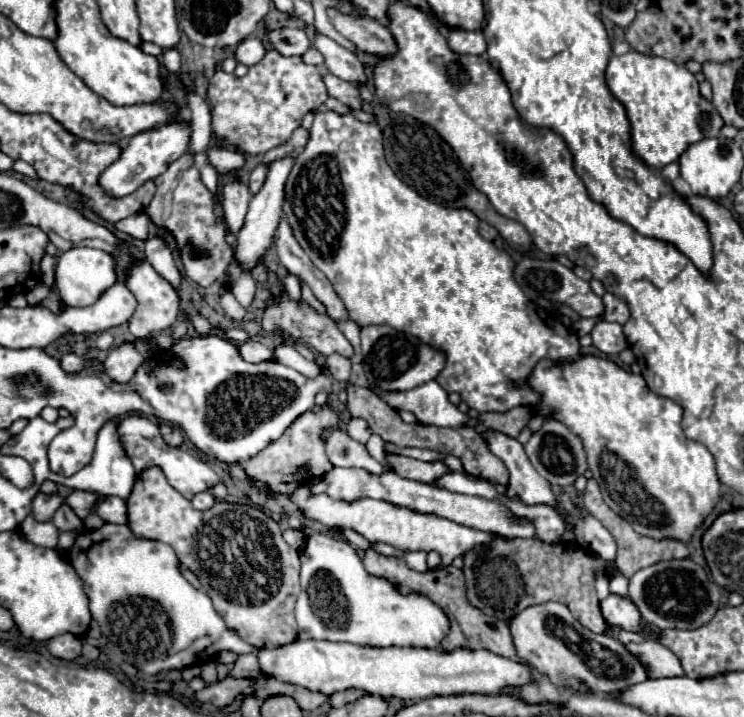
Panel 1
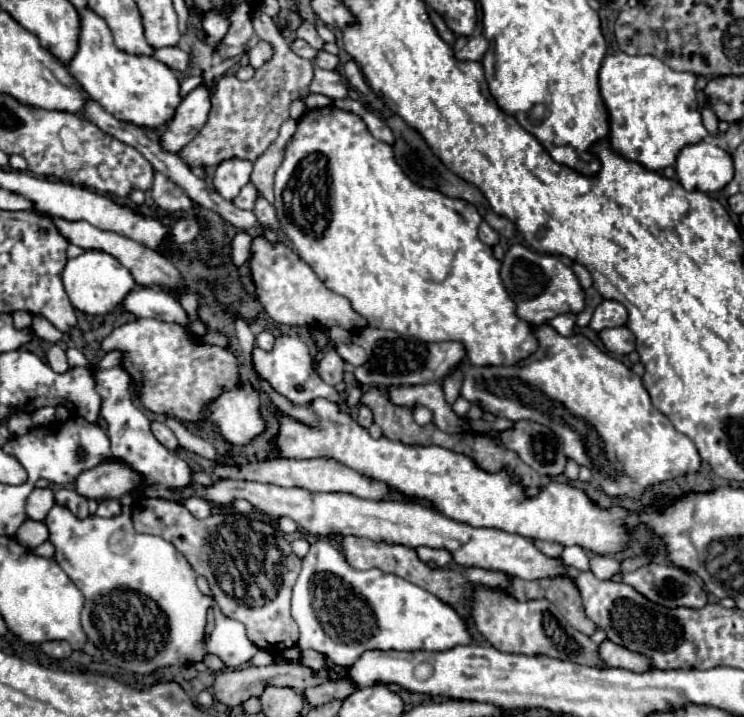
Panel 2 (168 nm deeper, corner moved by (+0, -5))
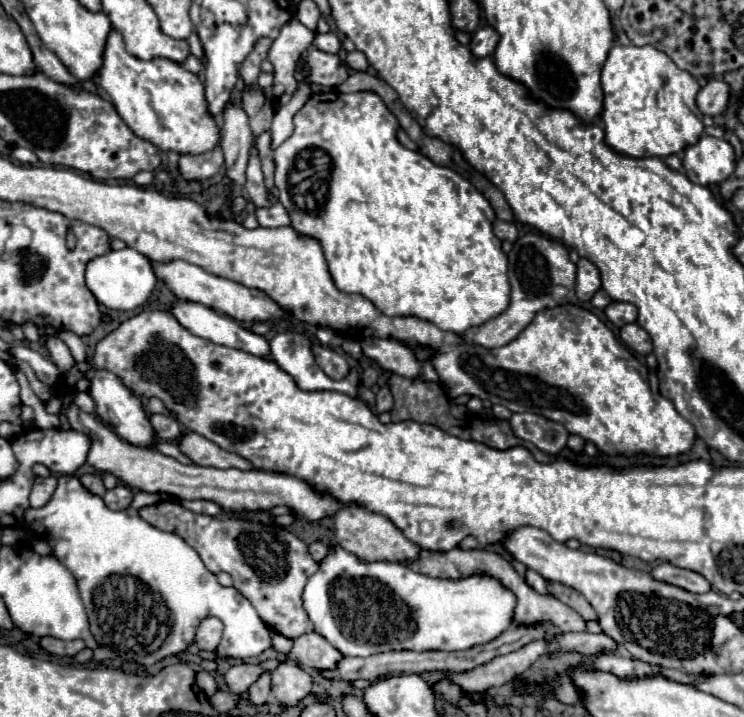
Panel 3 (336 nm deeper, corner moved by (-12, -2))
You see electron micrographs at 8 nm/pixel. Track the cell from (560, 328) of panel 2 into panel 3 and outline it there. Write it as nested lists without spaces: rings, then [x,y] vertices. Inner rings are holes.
[[[580,258],[576,262],[576,298],[590,300],[596,290],[600,290],[598,268],[588,258]]]

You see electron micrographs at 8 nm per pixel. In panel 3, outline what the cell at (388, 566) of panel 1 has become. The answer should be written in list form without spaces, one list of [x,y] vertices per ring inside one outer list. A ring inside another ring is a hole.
[[[346,506],[346,508],[340,508],[334,516],[334,536],[336,536],[336,542],[356,554],[360,560],[364,562],[376,562],[376,560],[386,560],[386,562],[410,562],[418,556],[420,548],[416,548],[416,544],[412,544],[388,518],[380,516],[380,514],[374,514],[374,512],[368,512],[366,508],[360,508],[360,506]]]

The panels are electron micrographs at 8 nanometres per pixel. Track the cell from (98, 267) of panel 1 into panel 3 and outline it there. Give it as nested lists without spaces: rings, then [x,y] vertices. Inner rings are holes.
[[[124,248],[124,250],[112,250],[110,254],[104,254],[96,260],[92,260],[86,268],[86,284],[92,290],[92,294],[96,296],[96,300],[112,310],[134,310],[138,306],[142,306],[146,302],[146,298],[152,294],[154,286],[156,286],[158,278],[154,274],[152,262],[132,250],[132,248]]]

